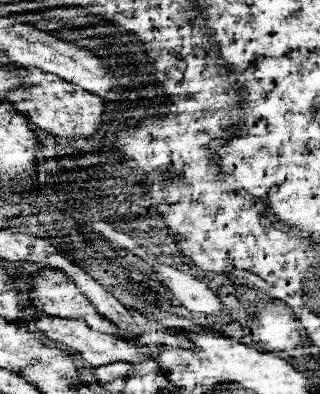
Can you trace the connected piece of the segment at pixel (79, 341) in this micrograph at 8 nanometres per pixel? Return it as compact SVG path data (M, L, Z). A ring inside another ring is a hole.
M40 317L38 319L38 329L46 333L46 337L54 343L60 343L62 347L74 351L74 353L82 353L88 361L90 367L100 367L100 365L106 365L106 363L114 363L114 361L128 361L128 363L134 363L134 365L142 365L142 363L148 363L148 361L160 361L160 353L162 353L162 347L164 345L156 345L156 347L150 347L150 345L132 345L124 339L118 339L116 335L106 335L106 333L98 333L98 331L92 331L84 319L60 319L60 317Z

